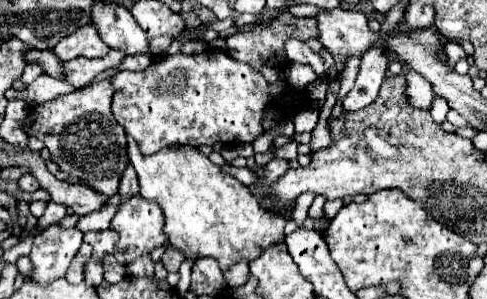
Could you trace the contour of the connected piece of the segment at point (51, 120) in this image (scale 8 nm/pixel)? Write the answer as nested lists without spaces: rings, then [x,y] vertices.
[[[105,79],[47,103],[29,105],[27,117],[23,119],[23,131],[45,143],[59,171],[107,197],[119,191],[119,181],[127,167],[127,137],[111,113],[113,93],[111,81]]]

